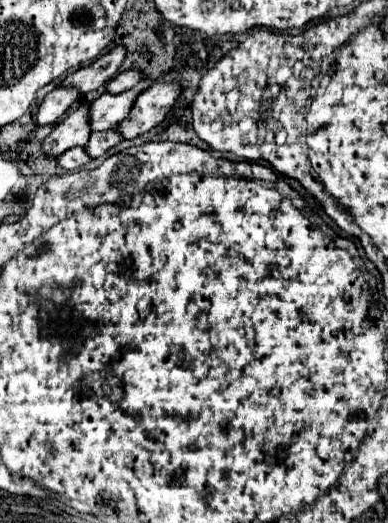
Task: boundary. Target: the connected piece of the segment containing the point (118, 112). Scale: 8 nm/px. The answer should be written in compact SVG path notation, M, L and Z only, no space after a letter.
M140 81L134 89L130 89L128 93L120 93L120 95L110 95L104 93L100 95L96 101L90 103L88 107L88 117L90 117L90 131L106 131L106 129L114 129L122 117L126 117L132 109L134 99L138 97L140 91L144 91L146 87L150 87L152 81Z

